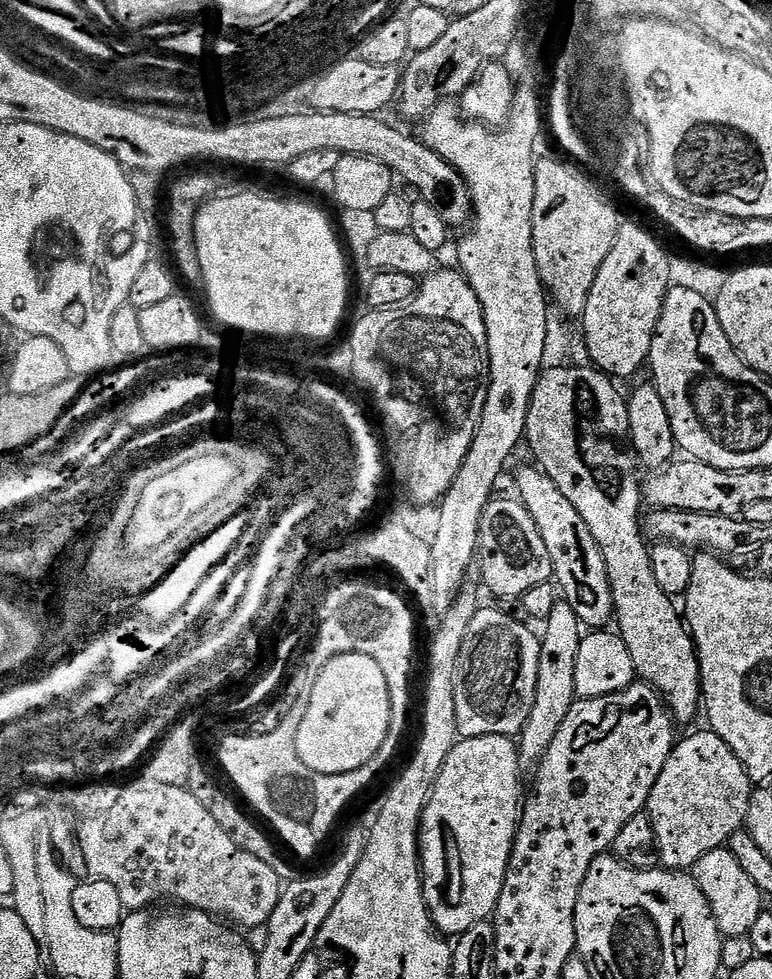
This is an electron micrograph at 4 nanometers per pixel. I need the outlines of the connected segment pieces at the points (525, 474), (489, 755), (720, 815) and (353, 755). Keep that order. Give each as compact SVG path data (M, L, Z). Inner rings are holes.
M538 466L531 467L520 468L516 472L516 488L520 491L518 499L534 518L538 534L542 534L542 542L546 542L546 550L550 550L553 569L558 570L559 595L571 608L576 609L576 615L582 618L589 629L599 629L607 625L604 624L607 620L609 623L614 612L610 584L600 584L600 580L607 577L602 550L598 550L594 534L590 534L590 526L582 522L578 510L570 506L569 500L562 495L562 490L558 490L558 486L554 486L554 482ZM576 556L588 556L584 564L592 568L592 576L568 576L568 564L576 564ZM592 556L596 556L596 560L592 560Z
M483 736L457 742L434 782L420 818L420 870L424 904L436 931L445 937L459 938L475 923L487 921L496 908L522 811L520 771L520 753L513 737Z
M711 730L696 732L679 741L673 747L666 766L662 766L662 774L658 774L658 782L654 782L654 790L650 790L647 814L652 819L658 860L665 868L673 870L691 870L707 852L715 848L723 848L728 840L745 827L748 819L748 807L752 801L754 782L748 777L748 771L742 766L740 759Z
M356 651L333 656L324 668L317 671L316 681L307 698L306 714L300 718L296 742L298 758L310 770L318 774L346 774L350 770L358 770L358 766L366 766L366 762L370 762L370 758L374 758L374 754L389 743L394 692L386 686L386 674L382 674L382 666L378 666L374 658Z

